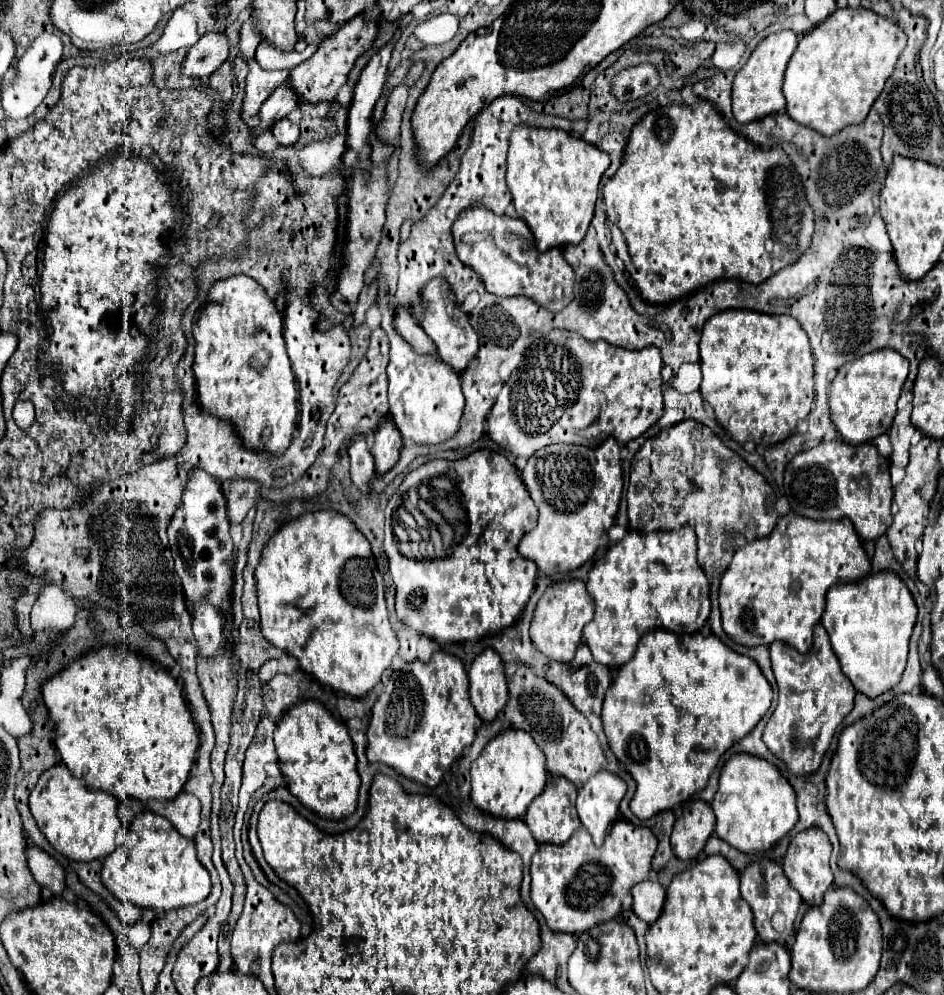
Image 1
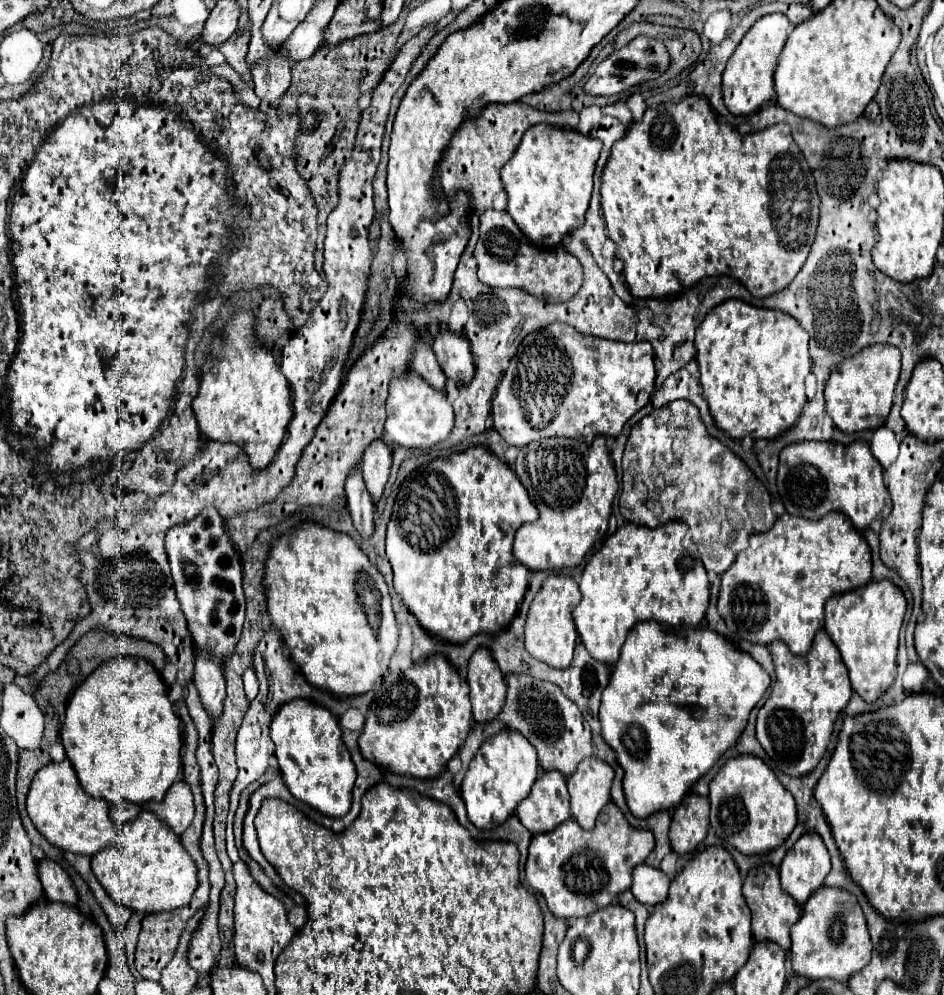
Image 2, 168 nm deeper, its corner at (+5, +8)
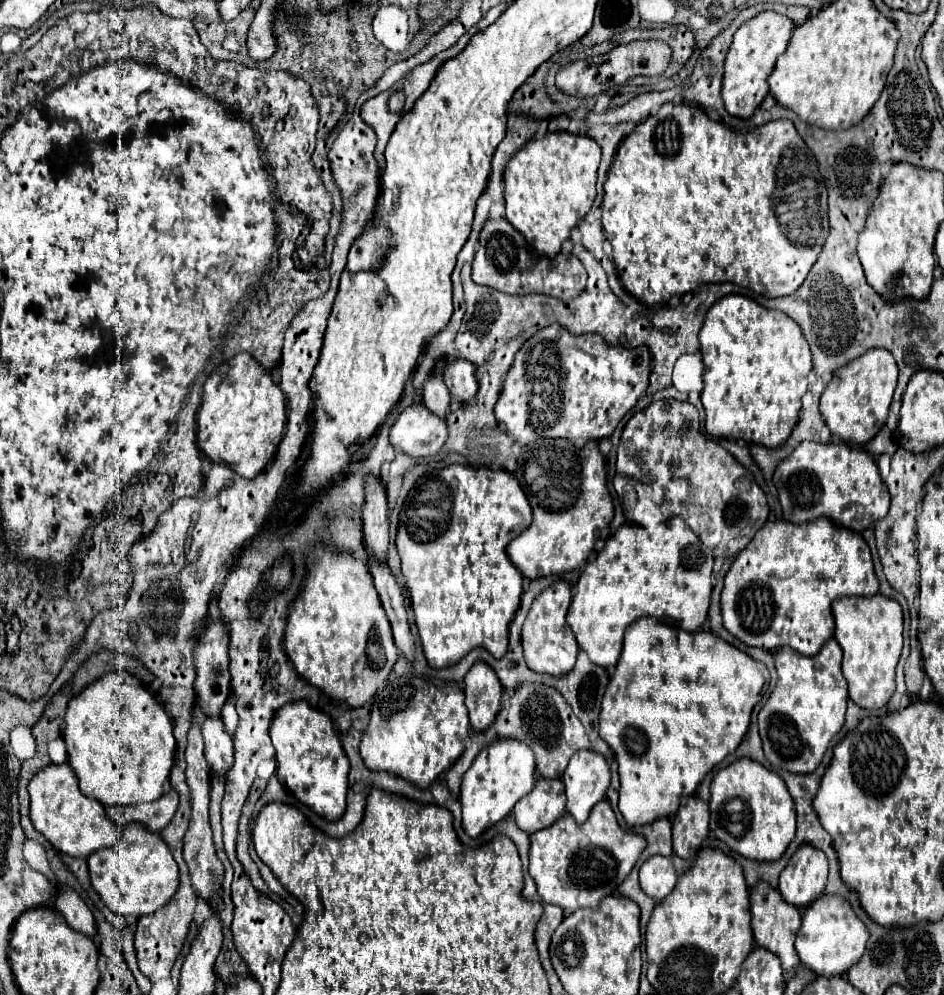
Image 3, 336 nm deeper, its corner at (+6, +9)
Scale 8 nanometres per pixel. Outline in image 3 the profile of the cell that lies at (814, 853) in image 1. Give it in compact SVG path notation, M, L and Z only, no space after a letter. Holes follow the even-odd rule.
M801 845L779 875L779 893L795 907L807 907L825 889L827 857L817 847Z

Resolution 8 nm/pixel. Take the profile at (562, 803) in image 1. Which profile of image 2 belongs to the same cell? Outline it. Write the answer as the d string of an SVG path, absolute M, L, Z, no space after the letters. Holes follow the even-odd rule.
M552 770L544 772L532 786L532 792L516 808L518 820L532 832L548 832L570 818L566 778Z

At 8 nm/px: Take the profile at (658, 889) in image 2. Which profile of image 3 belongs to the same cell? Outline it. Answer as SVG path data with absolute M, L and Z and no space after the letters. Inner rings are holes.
M661 855L647 859L639 871L639 883L643 893L653 897L655 901L665 899L677 883L677 873L673 869L671 859Z

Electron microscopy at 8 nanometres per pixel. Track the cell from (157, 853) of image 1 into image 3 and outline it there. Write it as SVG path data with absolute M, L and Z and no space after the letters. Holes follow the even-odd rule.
M129 823L123 827L117 845L109 851L95 851L87 859L91 885L109 909L127 917L151 915L165 907L179 891L179 869L171 855L171 849L159 833L147 831L143 823Z

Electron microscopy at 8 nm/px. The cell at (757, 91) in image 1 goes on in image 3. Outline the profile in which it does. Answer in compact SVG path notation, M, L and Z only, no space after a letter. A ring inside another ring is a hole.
M763 11L749 19L733 37L733 43L729 47L727 59L725 59L725 75L723 75L723 103L725 109L741 119L749 119L753 111L761 105L761 101L769 93L769 75L775 67L777 57L787 49L789 39L793 35L795 23L775 11Z

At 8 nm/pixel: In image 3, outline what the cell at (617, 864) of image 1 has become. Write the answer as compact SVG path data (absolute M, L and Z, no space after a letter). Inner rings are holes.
M599 801L587 823L579 825L571 815L563 815L551 827L531 835L529 875L537 885L539 897L545 903L559 905L569 915L577 909L597 907L603 897L613 895L645 847L647 841L641 835L623 831L611 805Z

